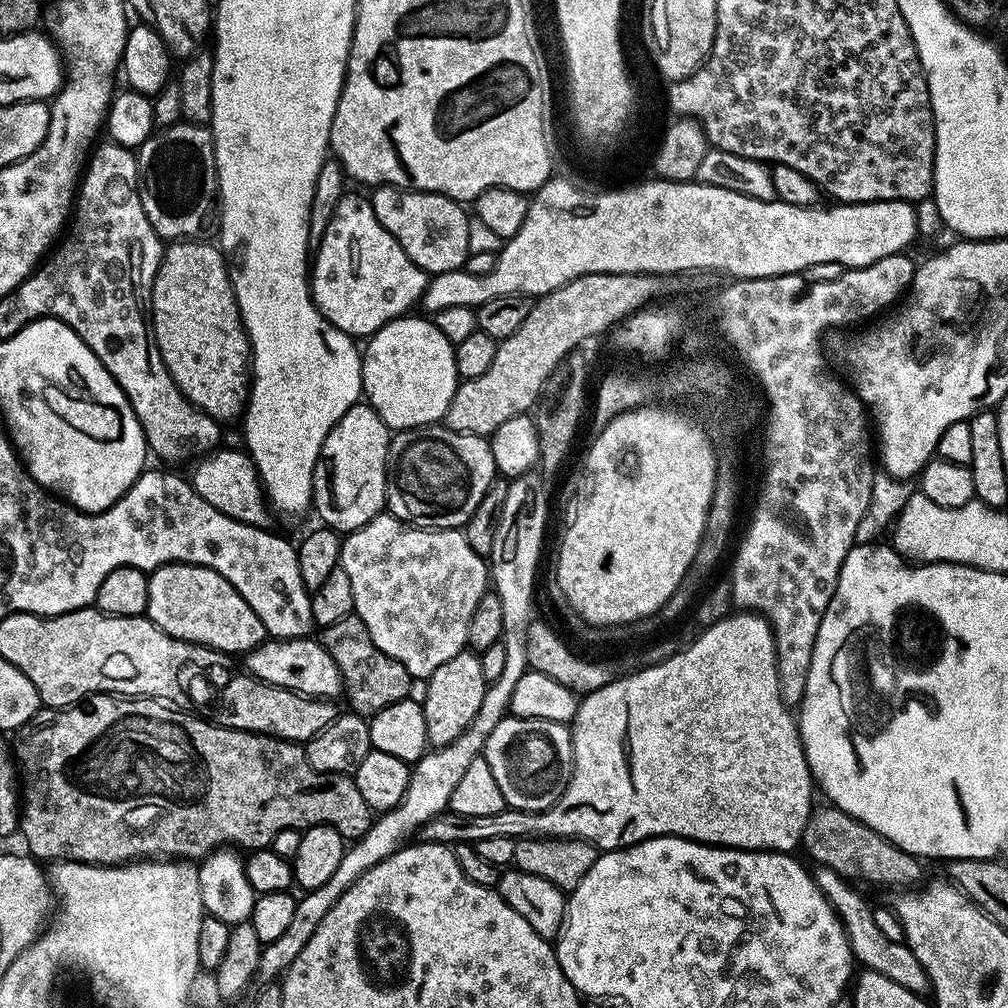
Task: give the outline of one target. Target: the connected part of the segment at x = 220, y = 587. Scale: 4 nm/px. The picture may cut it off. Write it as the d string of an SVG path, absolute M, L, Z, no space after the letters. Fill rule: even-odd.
M166 564L151 573L148 589L147 619L153 620L175 640L199 644L213 652L247 654L269 639L262 618L250 610L250 602L246 602L246 598L242 598L242 594L238 594L238 590L234 590L234 586L214 570L193 564Z

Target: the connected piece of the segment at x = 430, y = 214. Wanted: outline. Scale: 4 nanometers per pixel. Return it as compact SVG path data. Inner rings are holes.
M380 186L371 193L374 218L382 222L382 230L406 250L410 258L429 277L459 272L472 256L470 228L472 220L464 213L465 205L459 200L433 192L414 192L411 188Z

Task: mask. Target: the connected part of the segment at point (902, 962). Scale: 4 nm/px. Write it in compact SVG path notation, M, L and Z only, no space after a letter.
M823 866L817 867L814 872L816 885L822 890L822 894L830 902L830 906L838 914L838 918L844 924L844 929L848 935L848 941L852 947L852 954L857 965L862 965L867 971L877 972L885 975L886 978L892 979L899 986L904 987L910 992L924 994L929 991L928 975L922 966L922 962L918 962L918 958L914 958L914 954L908 948L907 943L899 944L898 942L890 942L890 938L886 938L886 934L882 934L878 924L874 922L873 905L868 905L858 893L855 892L853 885L849 881L832 868Z

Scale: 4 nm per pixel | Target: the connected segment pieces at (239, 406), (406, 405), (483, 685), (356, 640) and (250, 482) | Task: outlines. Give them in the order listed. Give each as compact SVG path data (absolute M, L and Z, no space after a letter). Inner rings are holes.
M185 240L173 243L165 251L152 291L152 328L156 331L158 350L185 398L217 422L239 421L252 390L252 343L244 329L223 251L215 243L204 243L208 242Z
M405 318L386 325L381 332L367 341L368 349L362 352L364 361L364 396L367 403L397 433L411 432L414 428L430 428L445 419L454 402L454 394L461 386L456 349L437 329L431 319L412 320Z
M466 650L458 654L458 658L446 662L446 666L438 666L438 670L434 670L434 674L428 679L428 686L423 704L428 743L433 749L445 748L458 742L458 738L466 734L474 718L478 718L478 710L482 710L482 702L486 702L490 685L486 674L482 674L480 656L471 650Z
M347 616L342 622L323 629L320 641L339 667L344 678L344 696L348 698L349 709L355 715L368 720L382 709L409 699L412 675L400 662L394 662L389 655L374 646L374 640L360 616Z
M217 450L203 457L195 465L195 467L197 466L196 473L190 476L192 489L202 498L206 498L206 502L210 502L210 506L214 506L214 510L222 510L222 514L226 514L226 518L234 518L238 522L255 528L265 527L269 523L267 520L270 504L266 499L264 485L256 463L252 461L252 457L248 455L247 451L224 451Z

